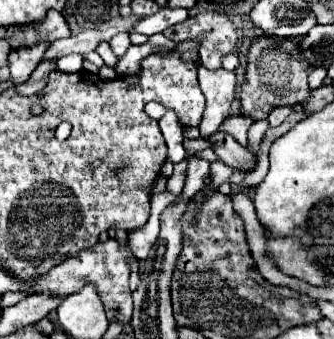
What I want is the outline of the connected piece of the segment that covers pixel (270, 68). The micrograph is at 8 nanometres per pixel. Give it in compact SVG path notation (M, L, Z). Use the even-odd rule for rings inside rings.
M259 33L251 41L249 53L247 53L245 83L241 85L241 93L239 93L239 113L243 117L249 117L253 121L267 119L267 115L275 107L301 105L303 101L307 101L311 97L311 89L307 83L311 65L307 61L303 61L299 45L301 43L295 39L279 39L279 37L267 35L267 33ZM277 61L287 61L289 71L283 73L283 67L277 67Z

